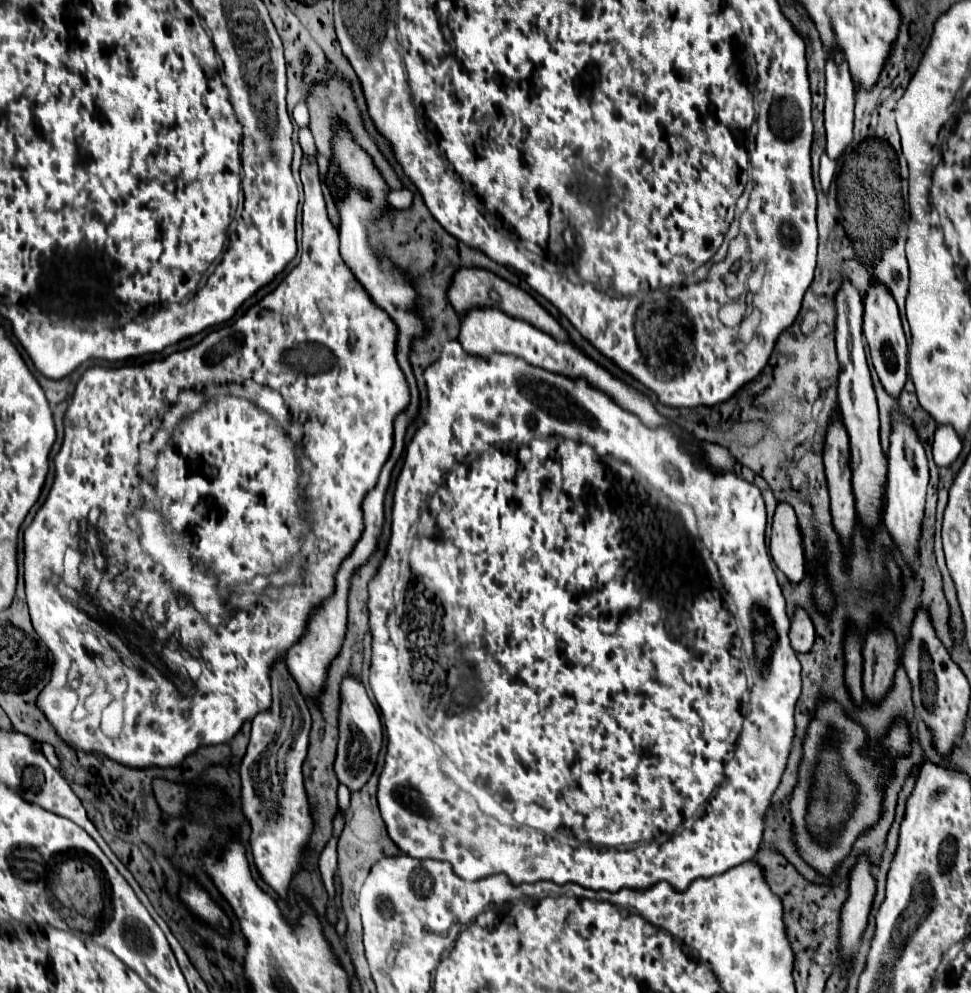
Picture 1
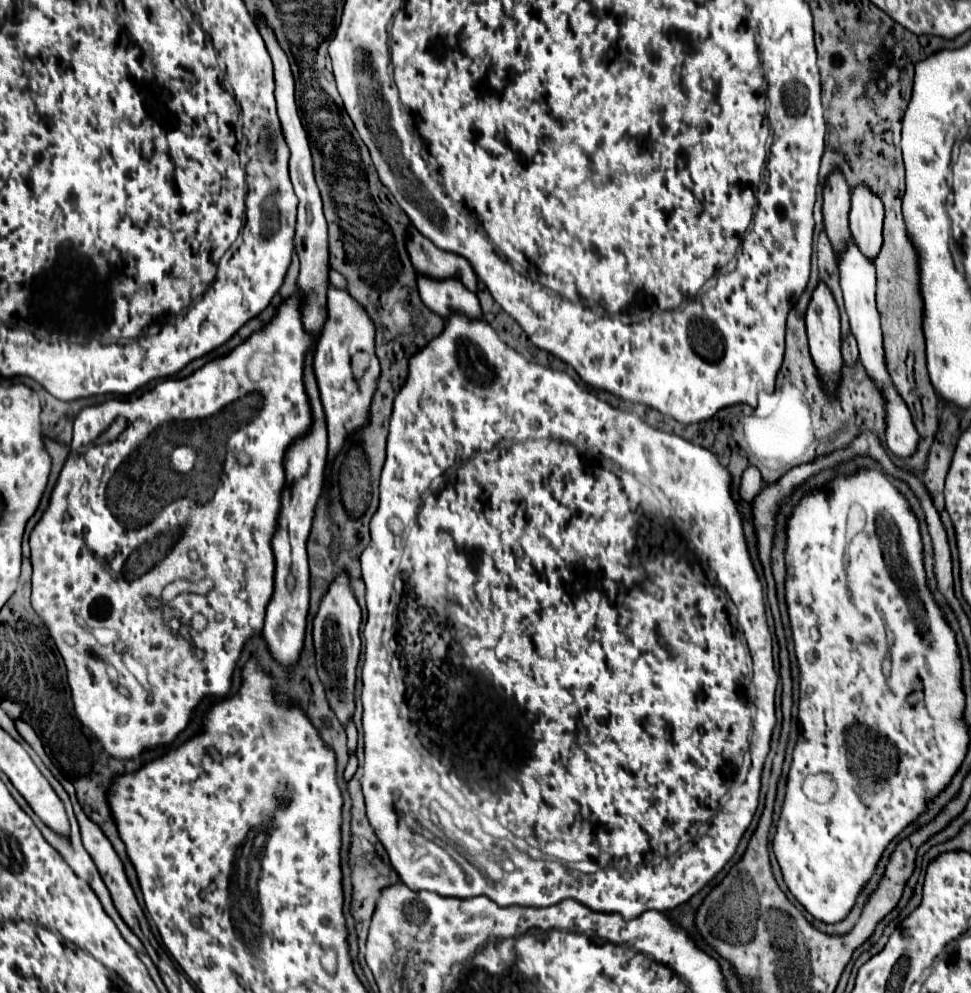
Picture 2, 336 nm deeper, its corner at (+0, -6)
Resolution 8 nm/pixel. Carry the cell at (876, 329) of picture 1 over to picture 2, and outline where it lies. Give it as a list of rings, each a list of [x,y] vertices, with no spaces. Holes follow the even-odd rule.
[[[858,184],[852,190],[852,208],[850,208],[850,232],[860,244],[860,250],[874,260],[882,244],[882,218],[884,208],[882,200],[866,186]]]

